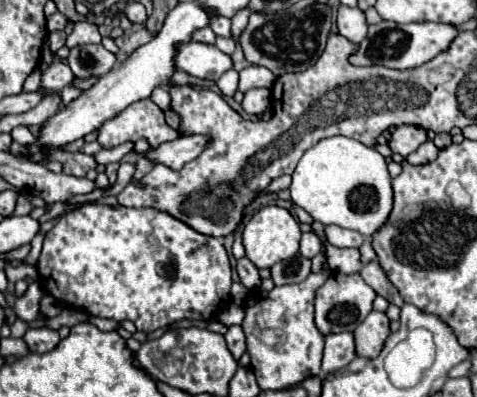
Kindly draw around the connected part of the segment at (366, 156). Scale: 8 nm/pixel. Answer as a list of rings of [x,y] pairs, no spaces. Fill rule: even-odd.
[[[327,137],[321,139],[317,145],[307,149],[293,173],[291,183],[291,199],[299,207],[303,207],[315,221],[321,221],[323,225],[339,225],[345,229],[359,231],[365,237],[375,235],[383,223],[387,223],[391,207],[393,207],[393,189],[391,189],[391,177],[387,171],[387,163],[381,153],[375,149],[369,149],[367,145],[349,139],[349,137]]]

